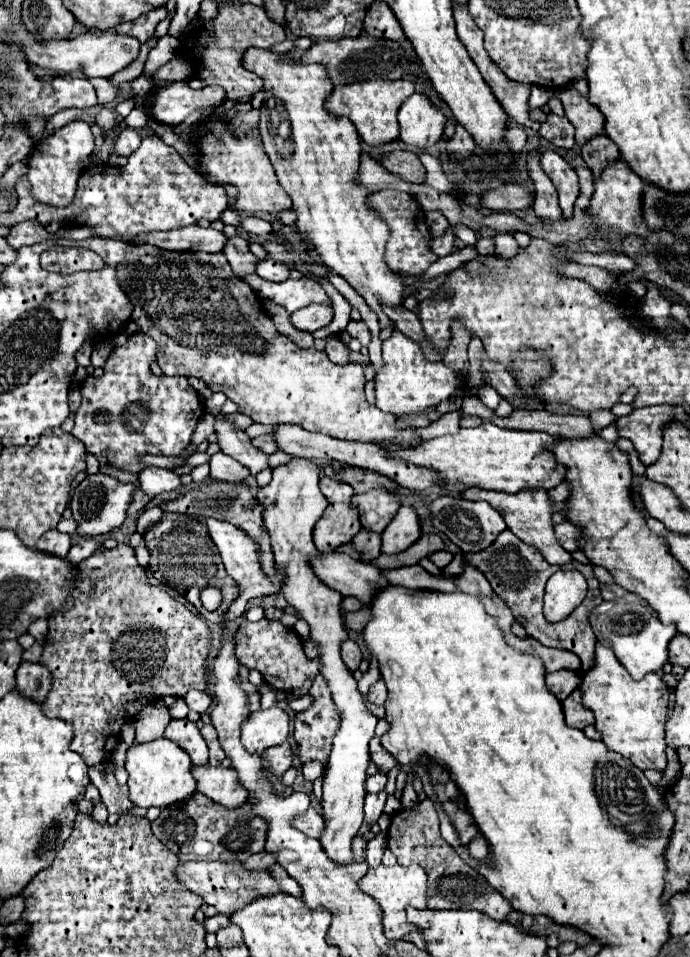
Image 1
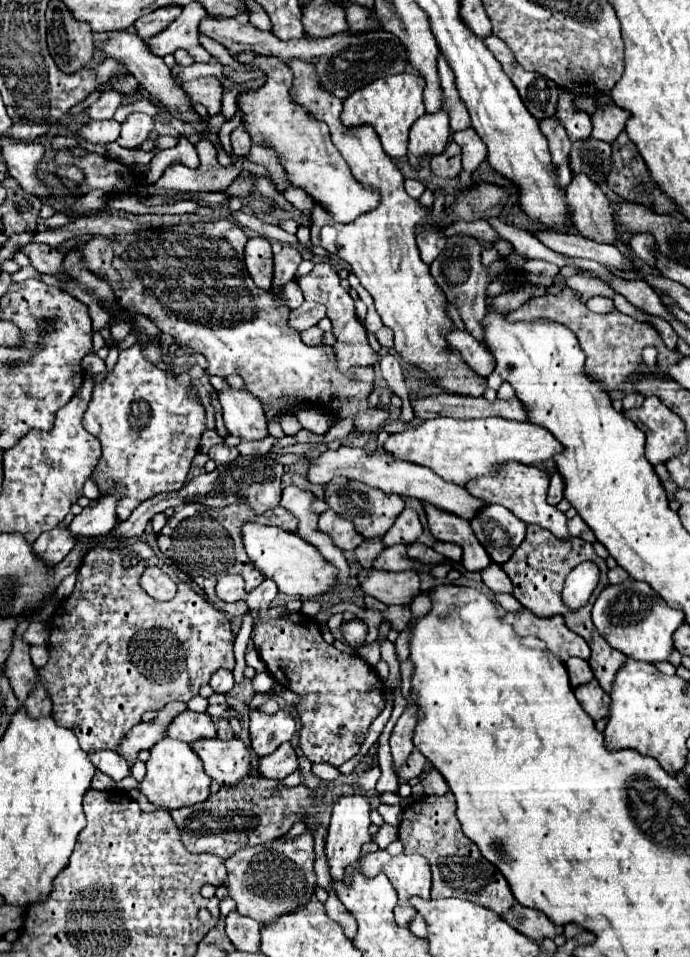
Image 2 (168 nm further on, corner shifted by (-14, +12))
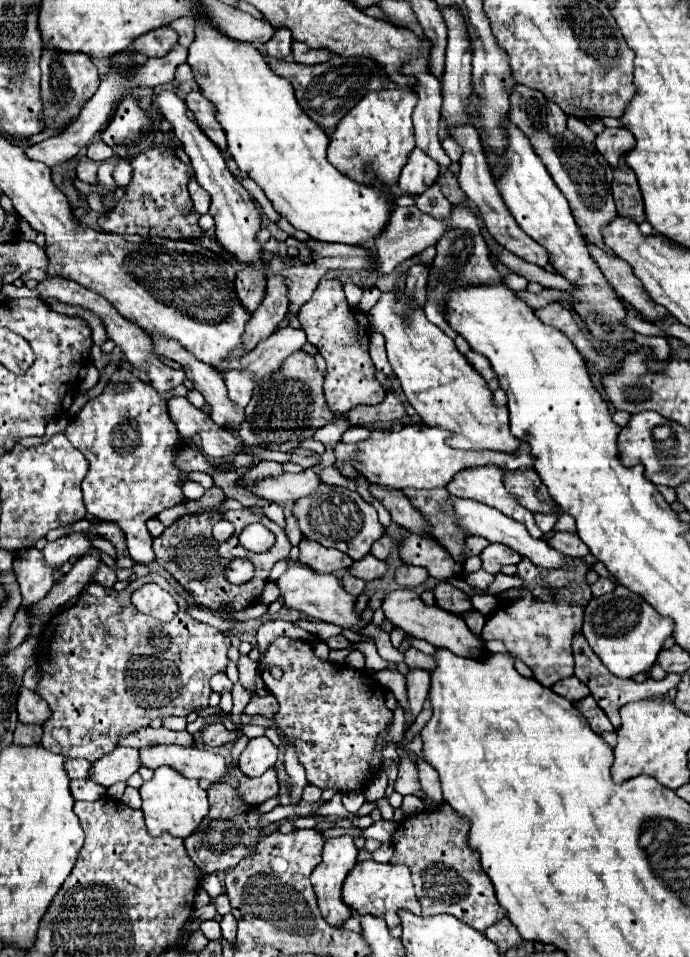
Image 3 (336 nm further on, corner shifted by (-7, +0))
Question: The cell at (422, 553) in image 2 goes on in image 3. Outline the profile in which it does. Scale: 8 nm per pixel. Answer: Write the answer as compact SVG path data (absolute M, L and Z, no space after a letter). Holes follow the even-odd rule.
M403 564L403 566L399 566L395 570L395 582L399 586L403 586L403 588L419 586L419 584L423 584L427 580L427 576L429 574L423 572L423 568L419 568L419 566L407 566L407 564Z

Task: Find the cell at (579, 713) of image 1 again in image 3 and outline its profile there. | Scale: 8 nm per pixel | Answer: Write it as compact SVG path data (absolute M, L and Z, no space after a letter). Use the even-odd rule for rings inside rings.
M587 696L579 702L575 702L575 708L589 720L591 728L601 734L601 732L607 732L607 730L613 730L613 724L607 720L605 712L595 704L595 698L593 696Z

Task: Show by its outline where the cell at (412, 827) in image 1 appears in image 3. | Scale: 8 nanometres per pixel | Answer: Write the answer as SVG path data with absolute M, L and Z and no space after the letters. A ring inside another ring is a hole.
M449 804L405 818L393 832L395 854L391 864L409 866L415 894L421 904L421 916L451 914L467 926L485 932L503 912L495 898L493 884L479 864L479 854L467 844L469 826L471 824L467 824Z

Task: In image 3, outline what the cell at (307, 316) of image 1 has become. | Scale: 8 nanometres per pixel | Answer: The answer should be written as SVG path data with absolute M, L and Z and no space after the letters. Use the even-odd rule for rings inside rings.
M291 326L273 332L267 340L261 340L261 342L255 346L255 350L251 350L249 354L243 356L241 366L239 366L237 370L231 370L231 372L223 374L223 380L225 380L225 384L227 384L227 392L229 392L229 396L231 396L231 402L233 402L233 404L239 404L239 408L245 408L245 406L249 404L249 400L251 400L251 394L253 394L255 384L257 384L261 378L271 376L271 374L283 364L283 360L285 360L289 354L301 350L301 346L303 346L305 342L307 342L305 332L303 332L303 330L295 330L295 328L291 328Z

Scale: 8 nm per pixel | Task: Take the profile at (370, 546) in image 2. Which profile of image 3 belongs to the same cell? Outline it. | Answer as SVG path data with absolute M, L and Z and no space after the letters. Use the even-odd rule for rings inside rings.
M345 572L345 576L343 576L343 588L345 588L349 594L359 596L359 594L363 592L363 588L365 588L365 582L359 580L359 578L355 578L355 576L351 576L349 572Z

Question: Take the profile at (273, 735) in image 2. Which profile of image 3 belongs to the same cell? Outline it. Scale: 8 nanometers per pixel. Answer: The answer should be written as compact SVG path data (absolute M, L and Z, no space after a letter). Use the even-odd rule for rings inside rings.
M265 736L253 738L249 740L247 748L239 758L239 770L251 778L261 776L263 772L267 772L267 768L275 766L277 756L279 756L279 748L275 748L269 738Z

